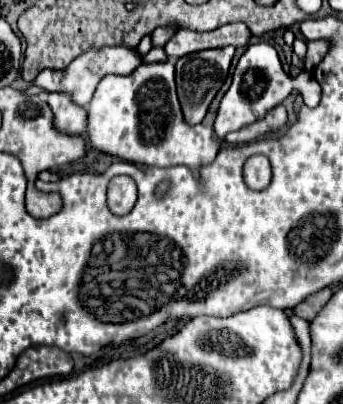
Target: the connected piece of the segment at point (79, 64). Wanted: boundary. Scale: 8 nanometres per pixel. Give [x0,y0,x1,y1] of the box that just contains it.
[34,45,142,107]

